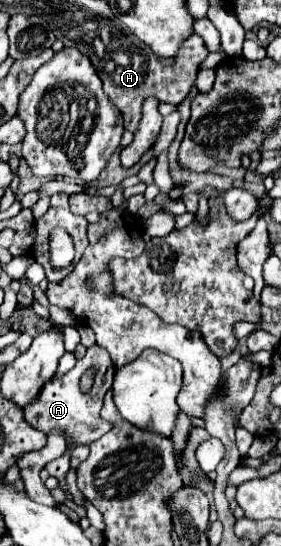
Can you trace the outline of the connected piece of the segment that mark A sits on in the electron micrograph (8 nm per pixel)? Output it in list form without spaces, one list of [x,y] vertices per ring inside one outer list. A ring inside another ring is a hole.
[[[92,345],[86,355],[82,359],[76,361],[74,369],[70,373],[66,373],[62,379],[50,379],[50,383],[46,383],[46,387],[42,389],[42,395],[30,403],[30,407],[26,407],[24,411],[24,419],[40,433],[48,435],[52,431],[60,431],[64,433],[66,437],[66,443],[78,447],[78,445],[90,445],[94,443],[96,439],[100,439],[104,433],[108,433],[114,425],[112,423],[104,423],[104,419],[100,417],[100,409],[104,405],[104,395],[106,391],[110,389],[112,385],[112,377],[114,377],[114,363],[108,355],[108,351],[100,345]],[[96,365],[98,367],[98,373],[96,373],[96,379],[94,379],[94,387],[88,395],[84,395],[80,389],[78,389],[78,381],[82,377],[82,373]]]

